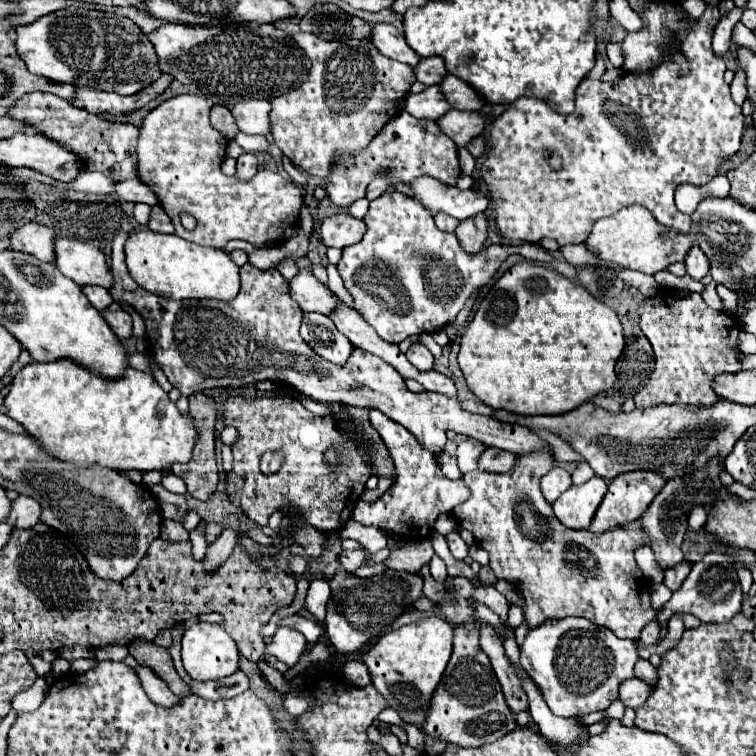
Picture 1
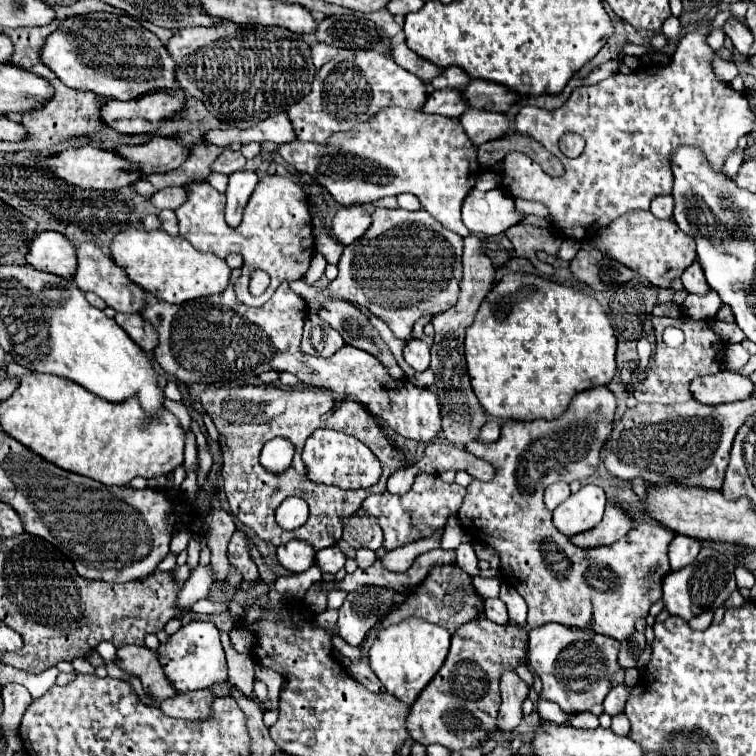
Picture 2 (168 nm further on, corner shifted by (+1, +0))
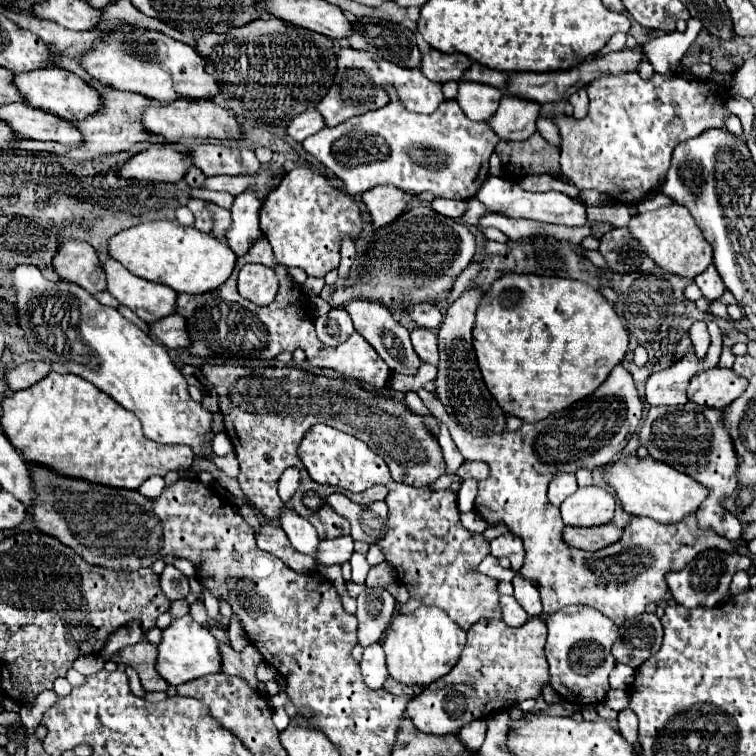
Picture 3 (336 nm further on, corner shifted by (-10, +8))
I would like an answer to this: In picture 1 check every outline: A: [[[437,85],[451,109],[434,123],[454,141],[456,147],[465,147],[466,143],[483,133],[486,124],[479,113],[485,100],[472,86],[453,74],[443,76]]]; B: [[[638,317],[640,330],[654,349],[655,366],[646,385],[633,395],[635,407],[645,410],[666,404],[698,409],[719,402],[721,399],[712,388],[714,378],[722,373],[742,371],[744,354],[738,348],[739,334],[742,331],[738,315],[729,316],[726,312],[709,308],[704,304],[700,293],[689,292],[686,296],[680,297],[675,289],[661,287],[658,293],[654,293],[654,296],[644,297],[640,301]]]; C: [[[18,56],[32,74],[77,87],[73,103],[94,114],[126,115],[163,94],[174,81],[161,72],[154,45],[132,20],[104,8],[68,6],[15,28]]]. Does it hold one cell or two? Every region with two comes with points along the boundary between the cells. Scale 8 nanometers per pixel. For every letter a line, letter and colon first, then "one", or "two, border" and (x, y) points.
A: two, border (451, 109), (477, 110), (479, 112)
B: one
C: two, border (162, 74), (128, 95), (86, 85), (77, 87)

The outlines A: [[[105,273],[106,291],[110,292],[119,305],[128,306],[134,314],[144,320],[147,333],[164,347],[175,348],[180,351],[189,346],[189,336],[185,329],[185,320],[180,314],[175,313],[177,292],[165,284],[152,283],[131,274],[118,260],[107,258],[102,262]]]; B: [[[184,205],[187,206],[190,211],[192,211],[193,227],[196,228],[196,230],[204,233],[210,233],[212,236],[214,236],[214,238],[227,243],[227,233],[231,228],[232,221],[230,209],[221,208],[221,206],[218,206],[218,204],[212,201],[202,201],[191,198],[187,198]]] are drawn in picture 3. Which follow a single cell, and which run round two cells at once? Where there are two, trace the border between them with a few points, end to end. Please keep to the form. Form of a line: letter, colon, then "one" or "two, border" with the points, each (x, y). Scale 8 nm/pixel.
A: two, border (174, 313), (155, 319), (147, 325)
B: two, border (205, 201), (204, 208), (211, 217), (210, 232)

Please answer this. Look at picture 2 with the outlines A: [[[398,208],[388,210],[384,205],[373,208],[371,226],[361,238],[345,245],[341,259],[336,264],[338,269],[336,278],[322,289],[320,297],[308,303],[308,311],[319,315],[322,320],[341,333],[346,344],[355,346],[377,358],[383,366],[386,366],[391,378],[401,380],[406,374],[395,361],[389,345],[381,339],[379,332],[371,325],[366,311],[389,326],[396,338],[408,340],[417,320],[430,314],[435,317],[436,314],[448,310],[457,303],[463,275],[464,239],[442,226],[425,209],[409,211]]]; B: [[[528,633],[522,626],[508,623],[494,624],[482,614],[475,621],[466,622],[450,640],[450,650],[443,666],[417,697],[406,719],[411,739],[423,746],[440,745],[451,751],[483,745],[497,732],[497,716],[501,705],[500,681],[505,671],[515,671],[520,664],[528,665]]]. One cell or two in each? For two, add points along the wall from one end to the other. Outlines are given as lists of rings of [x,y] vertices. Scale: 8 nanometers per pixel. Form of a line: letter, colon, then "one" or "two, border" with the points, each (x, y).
A: two, border (366, 310), (350, 301), (329, 299), (319, 309), (318, 314)
B: one

